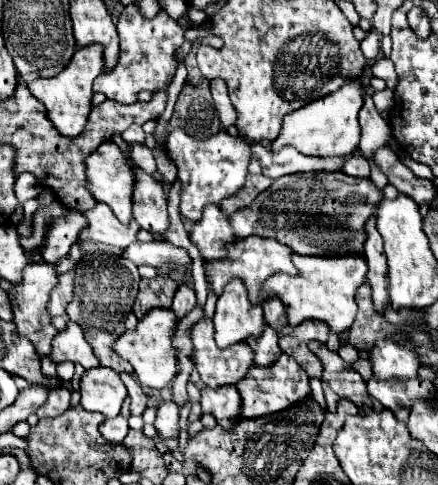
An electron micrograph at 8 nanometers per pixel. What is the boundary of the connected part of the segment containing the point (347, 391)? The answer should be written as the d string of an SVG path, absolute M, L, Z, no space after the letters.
M310 342L308 348L320 358L320 362L324 366L322 390L326 396L326 408L330 412L336 410L336 404L342 398L348 398L358 408L372 406L368 390L366 390L366 382L350 364L346 364L336 352L330 352L326 346L322 346L318 342Z

